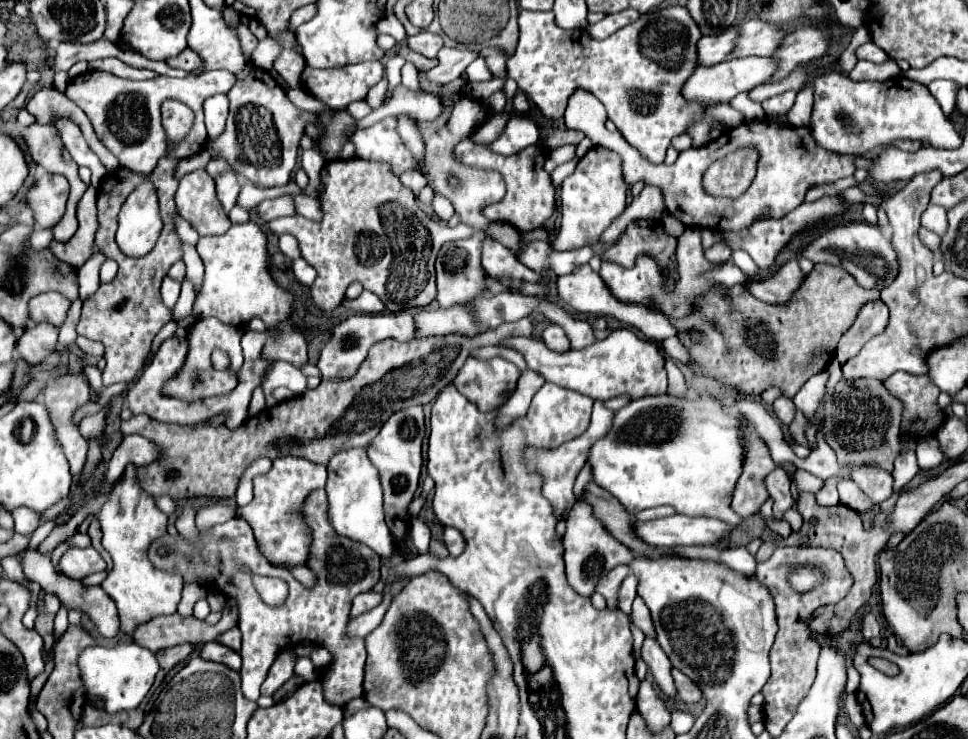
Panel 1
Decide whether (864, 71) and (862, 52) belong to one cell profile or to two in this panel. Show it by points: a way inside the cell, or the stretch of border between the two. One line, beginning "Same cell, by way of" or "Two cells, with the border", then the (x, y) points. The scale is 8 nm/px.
Two cells, with the border (859, 60), (869, 60), (881, 64), (886, 63), (890, 58)

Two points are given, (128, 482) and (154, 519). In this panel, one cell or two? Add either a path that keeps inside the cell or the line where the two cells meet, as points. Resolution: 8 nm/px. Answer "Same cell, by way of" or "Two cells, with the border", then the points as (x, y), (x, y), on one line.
Same cell, by way of (132, 526)

